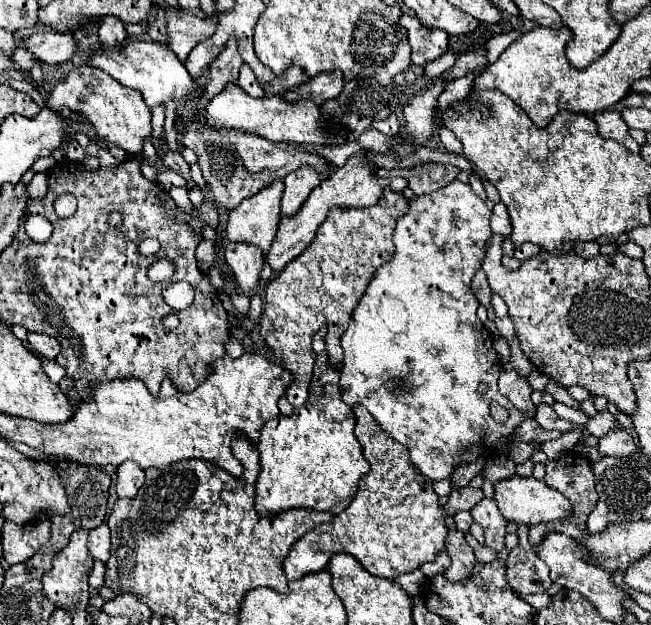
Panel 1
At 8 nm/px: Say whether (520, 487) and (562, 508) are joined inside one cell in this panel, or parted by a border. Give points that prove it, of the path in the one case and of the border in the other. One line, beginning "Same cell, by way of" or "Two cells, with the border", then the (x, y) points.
Same cell, by way of (543, 506)

